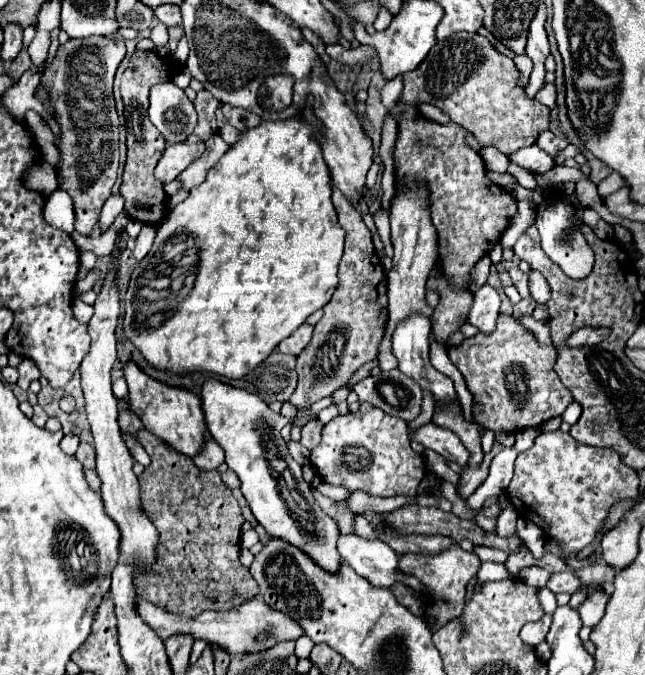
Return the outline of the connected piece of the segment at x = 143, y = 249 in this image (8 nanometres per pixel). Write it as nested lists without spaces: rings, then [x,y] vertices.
[[[142,226],[142,232],[140,232],[140,236],[136,238],[136,248],[134,248],[134,258],[136,258],[136,260],[142,260],[142,258],[150,252],[154,234],[156,234],[156,232],[154,232],[152,226]]]

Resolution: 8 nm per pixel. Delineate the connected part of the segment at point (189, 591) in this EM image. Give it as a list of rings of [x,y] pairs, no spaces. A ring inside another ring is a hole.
[[[146,430],[138,432],[138,440],[152,458],[152,464],[144,468],[144,472],[138,478],[140,502],[146,516],[160,532],[156,564],[148,574],[138,576],[138,596],[164,608],[166,612],[182,616],[196,616],[204,610],[230,610],[254,598],[258,594],[258,584],[250,576],[250,570],[240,564],[240,526],[244,524],[244,518],[240,514],[236,498],[220,480],[220,474],[216,470],[204,472],[196,468],[188,456],[174,452],[168,444],[164,444]],[[234,592],[238,594],[238,598],[232,596]]]

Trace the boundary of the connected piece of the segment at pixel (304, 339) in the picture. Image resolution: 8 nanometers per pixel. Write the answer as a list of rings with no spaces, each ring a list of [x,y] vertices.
[[[304,322],[296,332],[292,332],[286,340],[278,344],[278,350],[298,356],[298,352],[302,352],[302,348],[306,348],[306,344],[310,342],[310,336],[312,336],[312,326]]]

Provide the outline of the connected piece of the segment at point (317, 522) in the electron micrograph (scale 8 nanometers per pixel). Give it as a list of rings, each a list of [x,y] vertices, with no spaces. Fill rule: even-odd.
[[[208,378],[202,384],[202,410],[206,426],[212,438],[222,446],[226,464],[234,470],[242,482],[240,490],[248,500],[254,518],[274,538],[282,538],[292,546],[304,550],[326,572],[336,572],[340,554],[336,550],[338,526],[326,516],[310,494],[310,484],[302,476],[302,466],[290,456],[280,430],[290,422],[282,414],[270,410],[270,406],[244,388],[228,386],[216,378]]]

